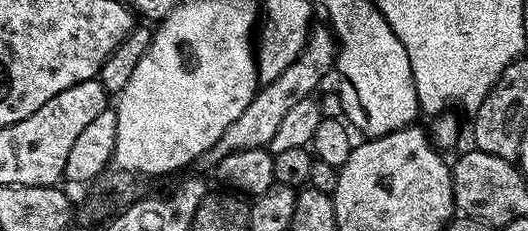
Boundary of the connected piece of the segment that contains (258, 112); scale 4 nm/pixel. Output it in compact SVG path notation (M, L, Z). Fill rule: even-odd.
M321 23L313 27L308 32L308 42L298 55L298 59L294 59L294 63L290 63L290 67L286 67L286 71L282 71L282 75L278 75L274 83L266 83L257 88L254 99L250 99L246 111L242 111L242 115L238 115L238 119L234 119L234 123L230 123L230 127L222 131L214 147L205 151L202 158L203 164L215 167L224 156L232 152L267 147L270 139L274 139L278 126L281 125L282 118L290 111L290 107L295 107L302 99L311 97L317 92L315 89L319 87L320 80L333 68L337 48L336 38L333 37L332 30L327 24Z

